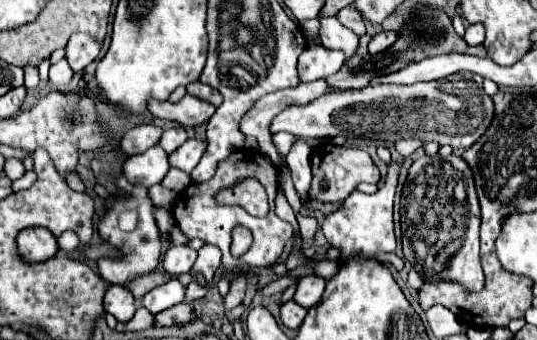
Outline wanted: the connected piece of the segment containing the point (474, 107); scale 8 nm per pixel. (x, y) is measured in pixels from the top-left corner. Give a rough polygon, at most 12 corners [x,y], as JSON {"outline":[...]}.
{"outline":[[472,72],[338,90],[272,132],[470,148],[494,118]]}

